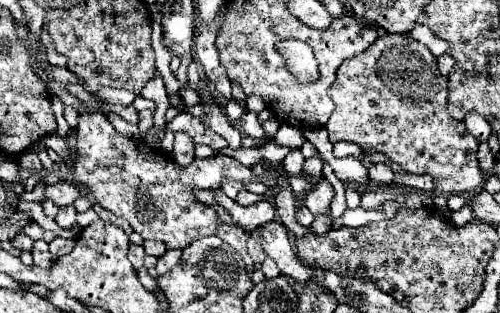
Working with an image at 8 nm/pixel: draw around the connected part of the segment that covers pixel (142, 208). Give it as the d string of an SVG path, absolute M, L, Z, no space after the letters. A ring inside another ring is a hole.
M85 113L85 115L79 115L79 125L77 125L77 131L73 133L73 159L71 159L69 167L73 169L75 181L87 191L87 195L93 201L97 201L103 209L115 213L117 217L127 219L129 225L133 227L133 231L137 231L143 239L163 241L169 249L185 249L199 235L213 235L215 233L227 245L231 245L233 249L237 249L241 253L241 257L245 259L247 271L253 273L253 259L249 257L247 245L245 245L249 235L233 225L231 225L231 229L225 229L225 233L223 233L223 229L217 227L215 211L209 205L203 205L189 195L191 189L203 189L203 187L205 189L219 189L223 177L237 179L237 181L251 181L255 177L253 171L249 167L241 165L237 159L227 157L227 155L217 155L217 157L209 157L209 159L195 159L191 165L179 167L163 151L147 145L143 139L129 139L125 135L119 135L103 113Z

